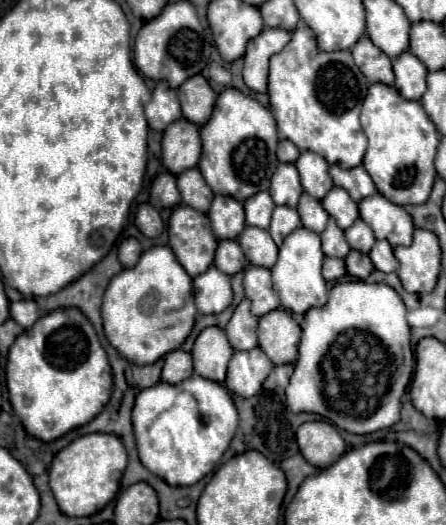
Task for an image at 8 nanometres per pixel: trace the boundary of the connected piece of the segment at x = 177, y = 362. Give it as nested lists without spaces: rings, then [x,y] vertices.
[[[177,349],[177,351],[171,351],[165,355],[165,365],[163,365],[163,373],[161,373],[161,379],[165,383],[171,383],[171,385],[177,385],[181,381],[185,381],[185,377],[191,377],[193,375],[193,361],[191,361],[191,355]]]

